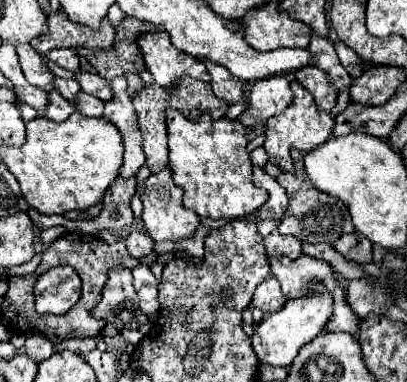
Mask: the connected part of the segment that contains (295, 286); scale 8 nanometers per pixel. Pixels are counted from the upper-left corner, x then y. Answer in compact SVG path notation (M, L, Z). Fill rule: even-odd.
M301 255L299 259L271 259L271 273L279 279L279 283L281 283L281 289L283 289L283 295L285 297L303 297L303 293L307 295L309 293L309 285L313 283L313 281L317 281L317 283L321 283L331 295L333 295L333 315L331 315L331 321L327 323L327 325L339 325L339 321L347 321L347 331L339 331L339 333L353 333L353 335L357 335L359 333L359 325L361 325L361 319L353 313L353 309L345 303L345 291L343 291L343 287L341 287L341 283L337 281L337 275L333 273L333 269L331 269L331 265L329 263L325 263L325 261L319 261L319 259L313 259L313 257L307 257L307 255Z

